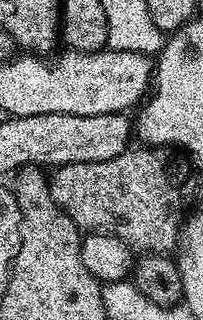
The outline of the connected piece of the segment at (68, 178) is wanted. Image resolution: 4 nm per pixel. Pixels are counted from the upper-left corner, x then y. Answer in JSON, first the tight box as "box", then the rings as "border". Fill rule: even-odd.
{"box":[48,147,186,254],"border":[[[137,147],[116,155],[104,163],[68,163],[53,170],[48,184],[52,199],[78,225],[82,231],[110,233],[131,250],[148,253],[169,254],[180,240],[180,217],[178,204],[182,201],[182,184],[186,169],[173,157],[173,152],[162,147]]]}

